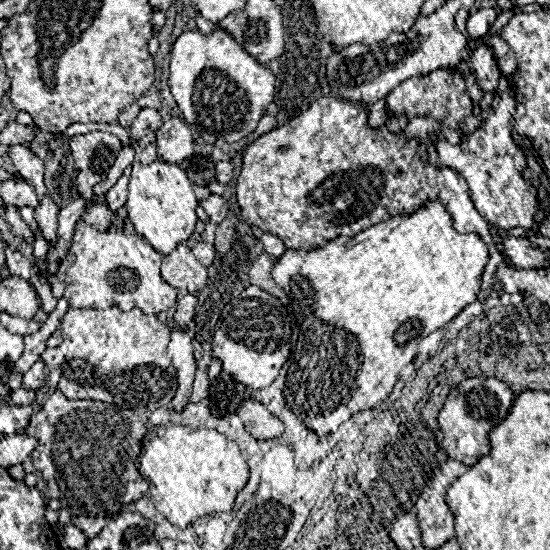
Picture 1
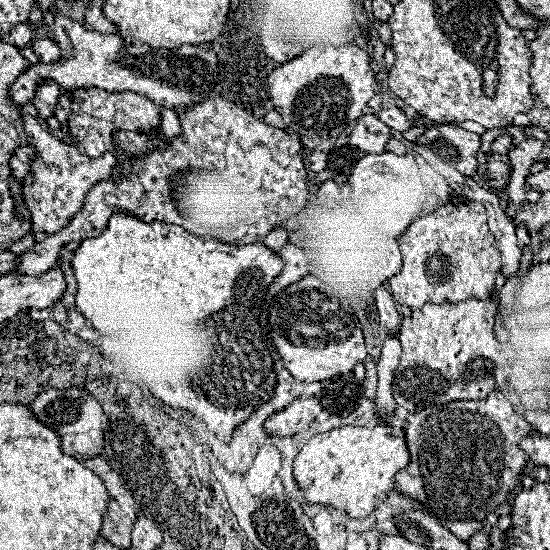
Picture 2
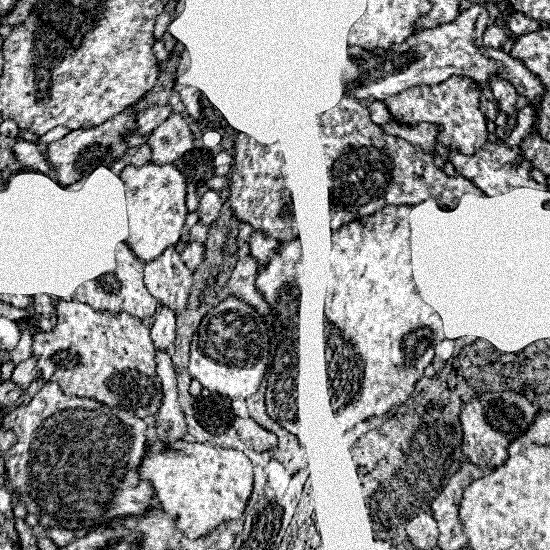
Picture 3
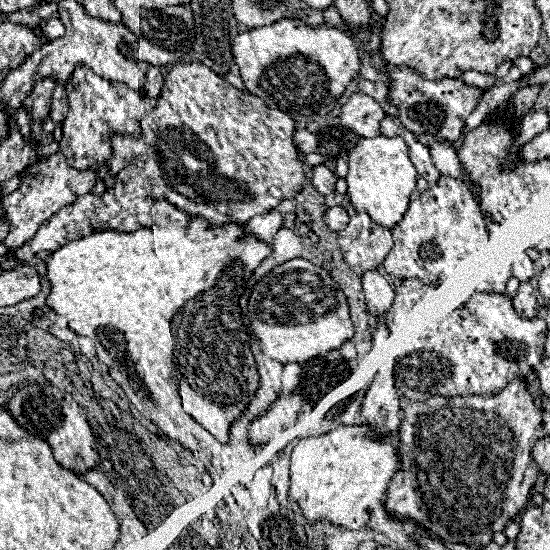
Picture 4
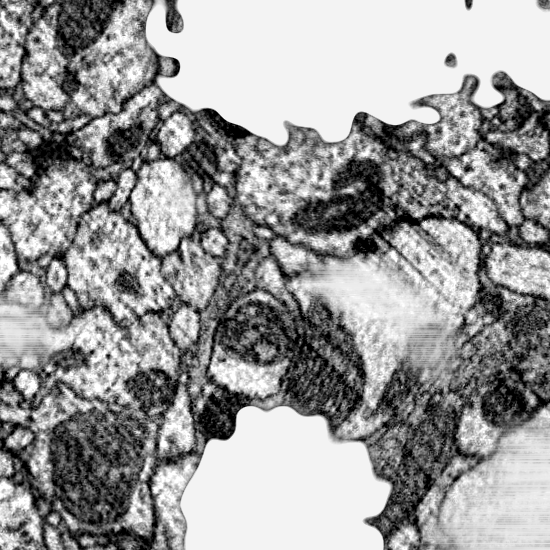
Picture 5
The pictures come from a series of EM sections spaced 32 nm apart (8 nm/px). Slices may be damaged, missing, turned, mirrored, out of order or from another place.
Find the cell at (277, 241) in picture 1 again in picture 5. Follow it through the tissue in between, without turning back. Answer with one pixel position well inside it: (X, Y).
(293, 259)

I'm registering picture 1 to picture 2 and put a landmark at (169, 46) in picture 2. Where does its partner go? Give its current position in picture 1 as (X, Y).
(368, 42)

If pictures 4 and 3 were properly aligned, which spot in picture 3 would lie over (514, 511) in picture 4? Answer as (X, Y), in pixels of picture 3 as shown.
(18, 492)

